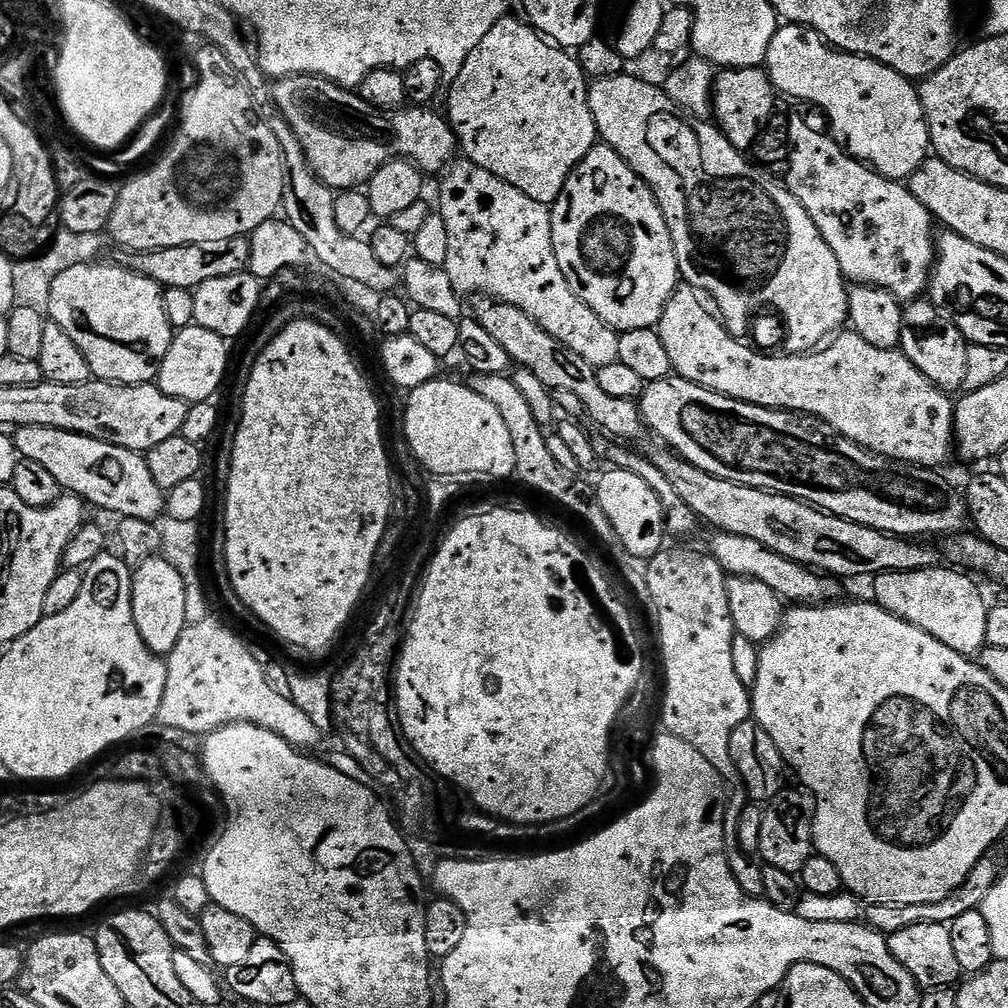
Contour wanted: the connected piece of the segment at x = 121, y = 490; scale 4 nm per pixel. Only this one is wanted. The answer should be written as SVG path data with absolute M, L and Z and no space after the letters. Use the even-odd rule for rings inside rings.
M26 426L17 428L14 432L16 450L23 459L30 462L38 462L38 466L46 466L50 474L60 483L61 489L65 493L79 496L81 500L92 504L96 508L105 508L108 512L117 512L117 517L128 517L130 519L144 519L155 521L155 516L165 511L166 492L154 482L150 474L150 466L147 459L141 453L131 452L122 446L107 444L101 440L95 440L89 436L79 436L66 430L57 428L43 428L42 426Z

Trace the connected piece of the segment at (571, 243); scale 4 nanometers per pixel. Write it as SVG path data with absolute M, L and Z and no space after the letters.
M597 143L583 162L572 170L570 178L555 204L551 205L552 241L558 266L570 282L570 290L617 332L656 328L668 299L681 279L680 267L674 254L674 242L662 218L662 210L650 186L608 144Z

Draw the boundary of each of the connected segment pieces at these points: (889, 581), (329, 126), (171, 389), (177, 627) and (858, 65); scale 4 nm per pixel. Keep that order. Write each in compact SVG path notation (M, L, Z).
M937 566L917 572L882 572L874 580L874 600L890 614L918 626L918 630L926 630L926 634L950 646L950 650L971 657L985 647L989 610L975 582L971 575L952 566Z
M285 76L275 81L276 89L273 90L272 96L276 99L275 111L279 115L283 116L285 122L288 123L294 130L294 134L298 138L298 142L302 146L304 151L304 157L308 159L308 166L316 173L316 176L324 184L328 185L333 190L352 190L357 186L367 185L371 180L374 173L379 170L382 165L388 163L390 160L397 158L403 158L416 165L420 169L421 173L429 174L428 172L440 172L443 173L445 169L453 163L452 155L457 155L458 141L456 133L452 131L452 125L448 123L447 119L443 115L440 116L436 112L427 112L429 109L424 106L405 106L403 108L395 109L391 112L384 112L381 108L375 108L370 106L363 100L360 95L355 91L347 88L340 87L339 84L334 83L332 80L323 80L321 76Z
M195 326L181 328L173 335L166 358L162 358L155 383L166 394L170 394L170 398L184 400L190 406L211 401L228 372L228 348L229 341L210 330Z
M157 554L142 561L133 571L134 622L138 626L138 634L142 634L142 642L146 642L146 646L156 656L167 657L174 650L174 646L178 646L178 638L182 638L184 629L189 625L186 620L187 589L178 570L163 555Z
M789 24L777 27L768 47L766 61L768 79L781 97L793 96L796 100L809 100L828 115L827 127L833 140L844 147L856 160L881 172L888 180L907 181L918 166L930 156L928 123L920 105L920 93L913 81L907 80L893 68L887 68L867 56L852 56L829 46L820 33L804 24Z

